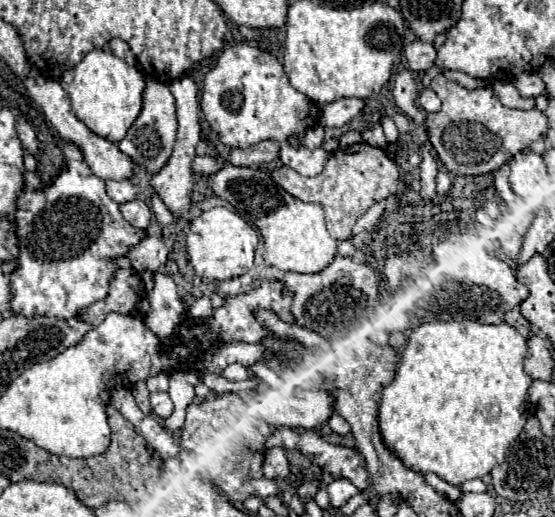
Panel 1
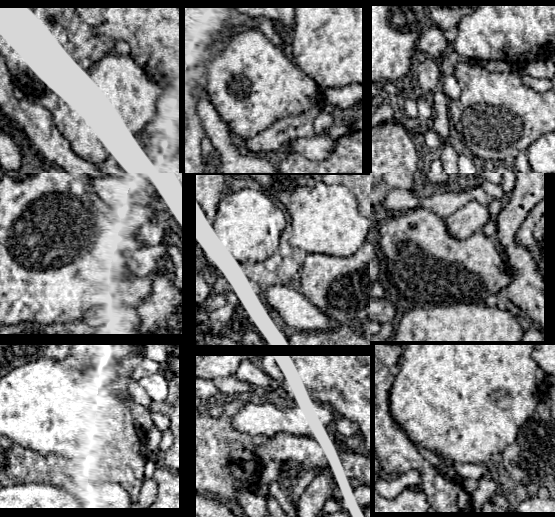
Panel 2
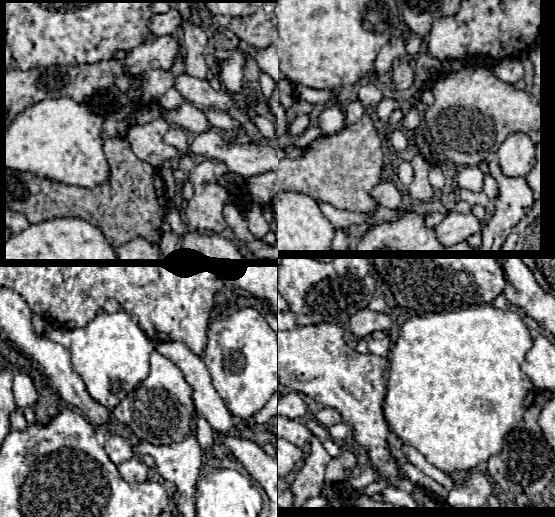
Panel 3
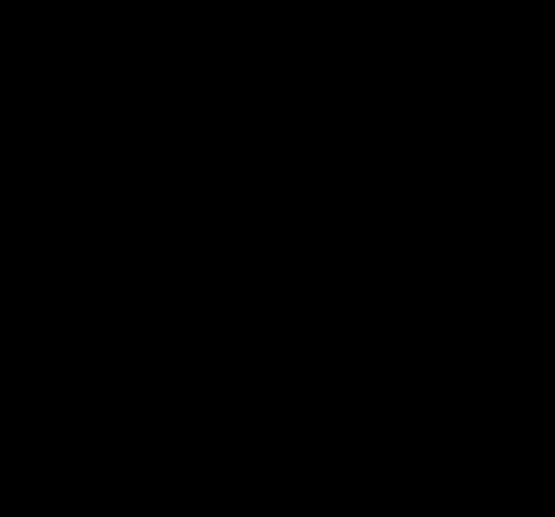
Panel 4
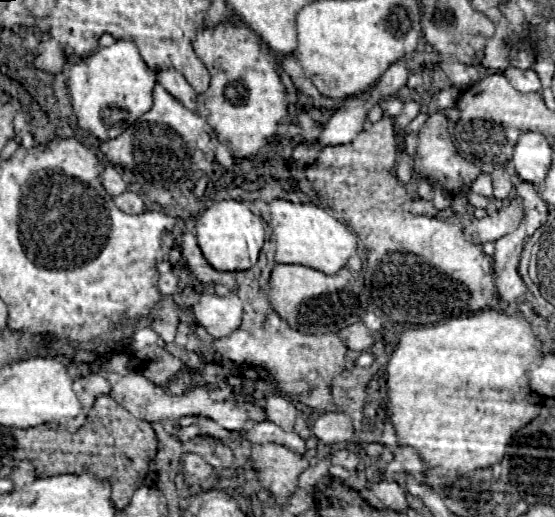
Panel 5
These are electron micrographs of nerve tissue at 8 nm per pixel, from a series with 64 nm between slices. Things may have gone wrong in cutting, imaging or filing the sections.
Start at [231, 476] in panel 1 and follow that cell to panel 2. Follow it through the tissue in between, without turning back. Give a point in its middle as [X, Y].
[222, 459]

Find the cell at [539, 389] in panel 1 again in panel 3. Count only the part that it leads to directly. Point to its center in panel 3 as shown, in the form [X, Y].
[550, 420]

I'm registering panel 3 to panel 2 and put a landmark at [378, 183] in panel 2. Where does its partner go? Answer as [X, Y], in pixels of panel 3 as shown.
[360, 197]

